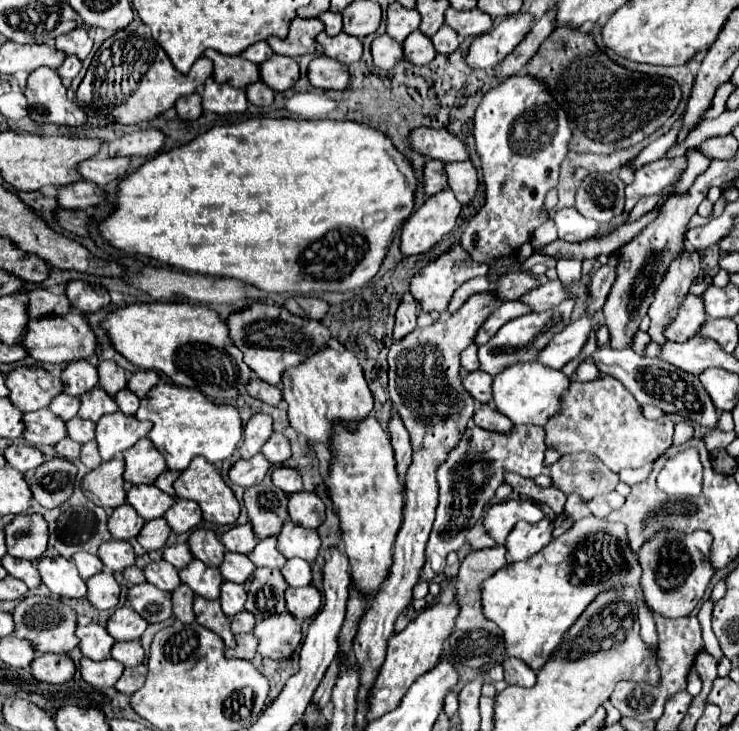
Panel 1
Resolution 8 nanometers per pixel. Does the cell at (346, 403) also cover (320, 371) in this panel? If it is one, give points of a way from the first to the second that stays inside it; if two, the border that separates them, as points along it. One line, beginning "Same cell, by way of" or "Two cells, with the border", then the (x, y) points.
Same cell, by way of (331, 385)

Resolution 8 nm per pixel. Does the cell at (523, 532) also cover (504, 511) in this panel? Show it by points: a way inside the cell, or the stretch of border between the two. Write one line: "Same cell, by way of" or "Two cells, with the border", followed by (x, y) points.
Two cells, with the border (504, 546), (507, 536), (511, 533), (516, 523), (519, 523), (521, 520), (535, 523), (545, 519)

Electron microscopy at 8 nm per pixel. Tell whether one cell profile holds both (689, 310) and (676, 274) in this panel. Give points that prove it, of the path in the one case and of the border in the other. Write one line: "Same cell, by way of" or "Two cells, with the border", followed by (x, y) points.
Two cells, with the border (668, 341), (666, 335), (664, 335), (664, 329), (674, 319), (679, 306), (688, 293)

